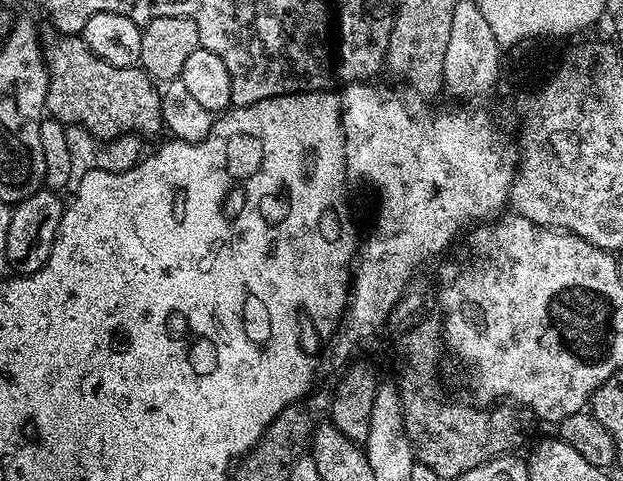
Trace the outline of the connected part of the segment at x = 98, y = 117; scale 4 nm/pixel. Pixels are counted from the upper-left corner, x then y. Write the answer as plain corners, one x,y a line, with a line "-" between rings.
59,36
43,47
48,67
47,113
67,126
84,126
103,139
133,133
139,136
162,130
161,91
139,65
115,66
102,60
80,36

